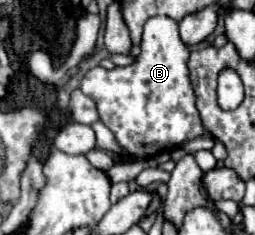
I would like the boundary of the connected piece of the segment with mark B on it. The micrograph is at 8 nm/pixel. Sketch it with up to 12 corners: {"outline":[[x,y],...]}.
{"outline":[[148,19],[132,65],[94,67],[80,89],[122,149],[152,159],[210,135],[190,49]]}

